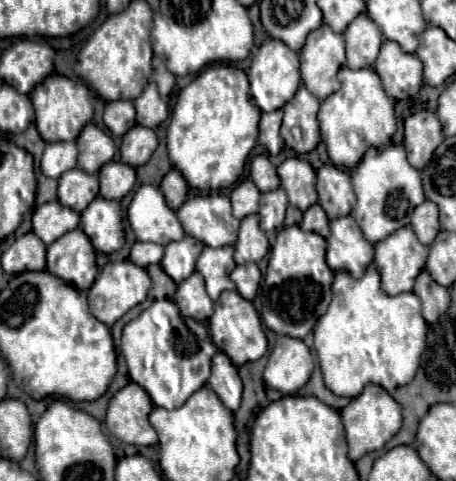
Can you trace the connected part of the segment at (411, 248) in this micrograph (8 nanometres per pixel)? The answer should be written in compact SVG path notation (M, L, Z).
M411 227L397 229L391 237L375 245L375 267L381 275L381 289L387 295L399 295L413 289L413 283L425 267L429 249L419 243Z

